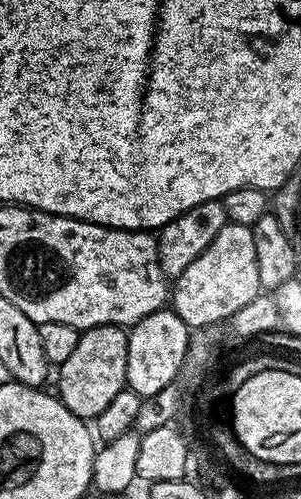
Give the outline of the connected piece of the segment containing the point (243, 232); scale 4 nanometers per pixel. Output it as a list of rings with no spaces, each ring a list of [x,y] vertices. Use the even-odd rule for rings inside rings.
[[[229,221],[219,230],[217,237],[209,241],[197,261],[193,261],[193,265],[189,265],[181,277],[173,280],[169,303],[177,317],[185,321],[187,328],[194,329],[226,324],[231,315],[260,294],[257,252],[251,228]]]

